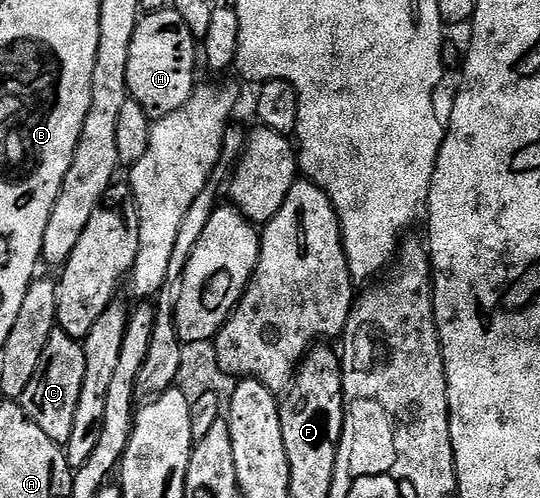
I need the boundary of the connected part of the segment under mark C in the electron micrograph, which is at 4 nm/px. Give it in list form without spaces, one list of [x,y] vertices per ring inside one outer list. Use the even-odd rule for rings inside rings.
[[[54,328],[51,338],[47,338],[47,346],[43,346],[39,370],[35,370],[35,378],[31,378],[19,401],[27,418],[31,418],[51,442],[64,446],[75,430],[75,410],[79,410],[79,394],[83,394],[83,374],[87,374],[84,343],[71,338],[62,328]]]

